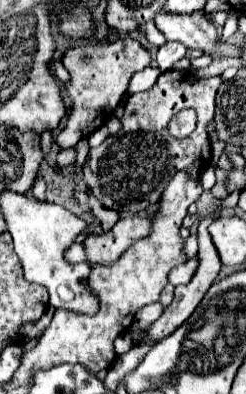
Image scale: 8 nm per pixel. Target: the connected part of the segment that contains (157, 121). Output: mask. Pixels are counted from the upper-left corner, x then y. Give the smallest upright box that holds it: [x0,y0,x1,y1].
[83,69,221,213]

